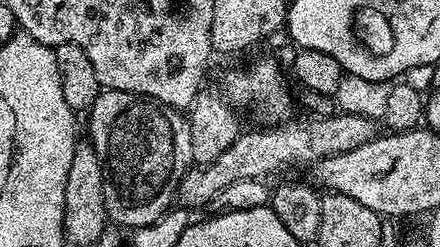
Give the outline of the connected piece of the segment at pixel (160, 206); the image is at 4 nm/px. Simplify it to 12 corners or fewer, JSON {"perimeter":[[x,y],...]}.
{"perimeter":[[102,89],[88,141],[110,223],[144,228],[194,165],[186,115]]}

